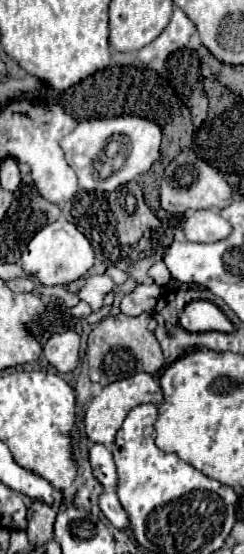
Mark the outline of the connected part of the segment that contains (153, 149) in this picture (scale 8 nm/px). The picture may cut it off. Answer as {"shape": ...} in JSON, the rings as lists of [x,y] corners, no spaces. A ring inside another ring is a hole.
{"shape":[[[137,116],[83,120],[71,134],[61,140],[67,164],[75,170],[79,186],[85,190],[115,190],[147,172],[159,158],[161,128]]]}

